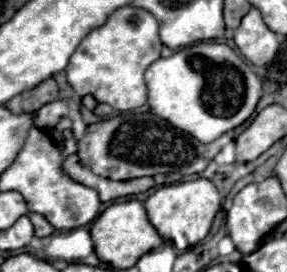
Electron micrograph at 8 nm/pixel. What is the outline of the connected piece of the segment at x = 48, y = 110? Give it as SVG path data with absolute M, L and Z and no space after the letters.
M55 100L51 104L45 104L43 108L37 110L33 124L39 130L49 132L49 130L53 130L57 126L57 122L61 120L61 116L69 116L73 120L73 132L81 138L83 132L85 132L85 126L83 126L83 120L81 120L81 114L79 114L77 106L71 100Z

